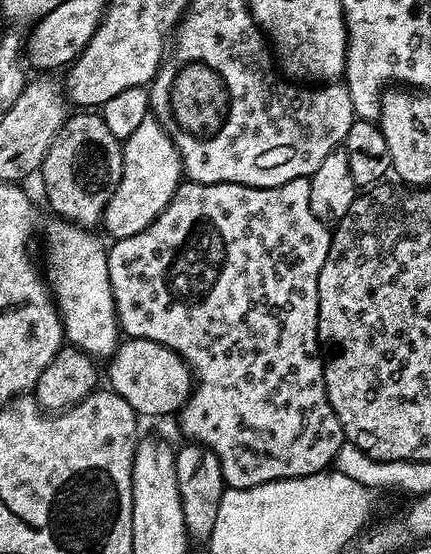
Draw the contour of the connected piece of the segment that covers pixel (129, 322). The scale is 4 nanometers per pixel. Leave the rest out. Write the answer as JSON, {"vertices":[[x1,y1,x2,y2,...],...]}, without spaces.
{"vertices":[[310,178,292,179,280,187,248,187,232,183,201,185,195,181,183,183,172,195,168,207,144,231,128,239,117,239,109,246,108,279,112,283,112,299,116,307,119,330,126,337,152,339,183,357,192,370,196,384,190,397,176,414,183,438,208,447,220,459,220,471,231,489,247,489,269,481,283,481,293,477,307,477,329,470,334,456,344,444,340,419,332,411,326,394,326,366,324,350,318,340,318,276,328,255,331,230,312,213,309,206]]}

